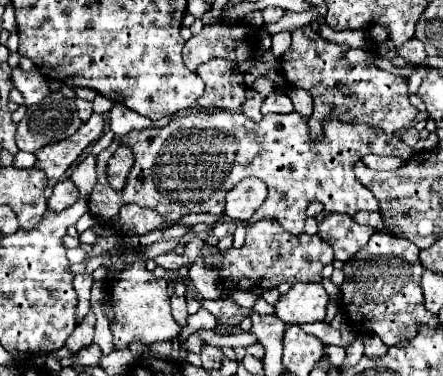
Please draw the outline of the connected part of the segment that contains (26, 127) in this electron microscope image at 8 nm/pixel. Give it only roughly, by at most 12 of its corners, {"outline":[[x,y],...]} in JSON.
{"outline":[[53,92],[27,108],[17,146],[37,152],[73,136],[75,102]]}

